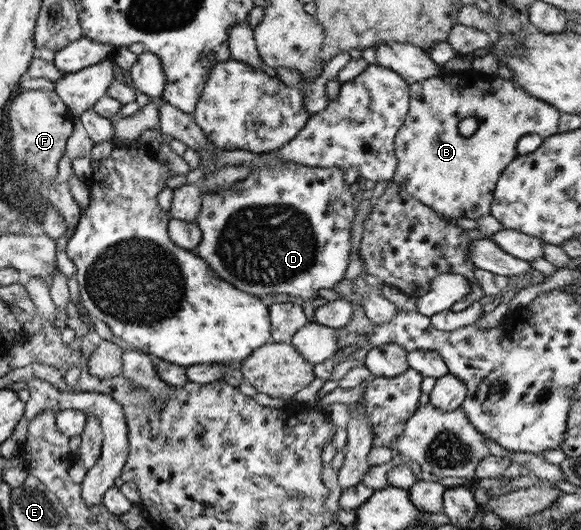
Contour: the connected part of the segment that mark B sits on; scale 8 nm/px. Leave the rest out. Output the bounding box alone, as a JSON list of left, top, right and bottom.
[391,73,560,223]

